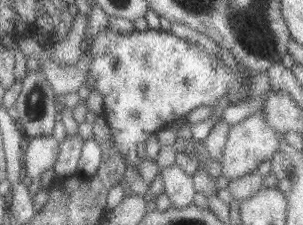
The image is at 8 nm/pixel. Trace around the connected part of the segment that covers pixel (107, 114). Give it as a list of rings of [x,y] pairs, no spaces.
[[[105,28],[87,40],[81,49],[90,56],[85,85],[102,98],[100,114],[109,127],[114,149],[130,168],[146,158],[144,141],[176,118],[195,107],[220,106],[224,96],[230,103],[247,96],[249,79],[243,84],[244,91],[240,90],[240,73],[168,31],[147,28],[120,33]]]

